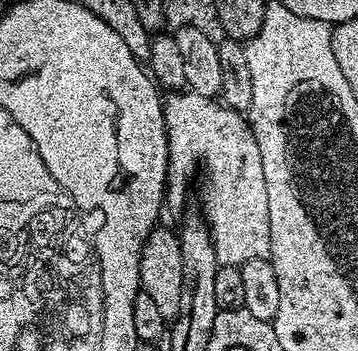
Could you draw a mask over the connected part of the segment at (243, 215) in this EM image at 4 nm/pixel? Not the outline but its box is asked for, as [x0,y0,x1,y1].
[163,91,271,265]

